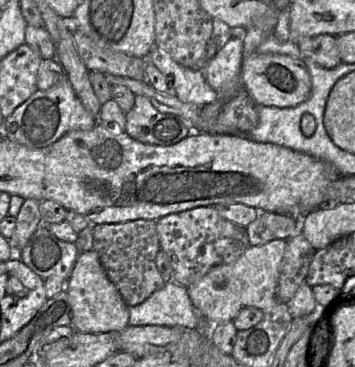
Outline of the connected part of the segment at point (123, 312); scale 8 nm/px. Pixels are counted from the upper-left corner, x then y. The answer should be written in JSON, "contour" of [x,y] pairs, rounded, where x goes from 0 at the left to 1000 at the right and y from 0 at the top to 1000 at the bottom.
{"contour":[[[270,684],[225,689],[192,757],[192,804],[203,842],[203,891],[228,907],[341,905],[363,886],[363,834],[304,760]]]}

